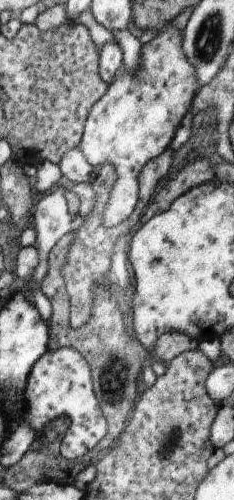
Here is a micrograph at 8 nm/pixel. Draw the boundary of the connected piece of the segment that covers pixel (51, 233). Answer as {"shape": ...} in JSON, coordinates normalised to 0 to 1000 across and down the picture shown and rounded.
{"shape":[[[239,370],[222,382],[158,396],[141,432],[141,456],[158,466],[158,488],[171,526],[154,534],[154,550],[111,562],[103,578],[145,582],[145,570],[179,570],[197,546],[205,546],[205,506],[256,478],[299,464],[333,458],[363,440],[346,426],[308,430],[299,426],[282,396],[282,378]]]}

